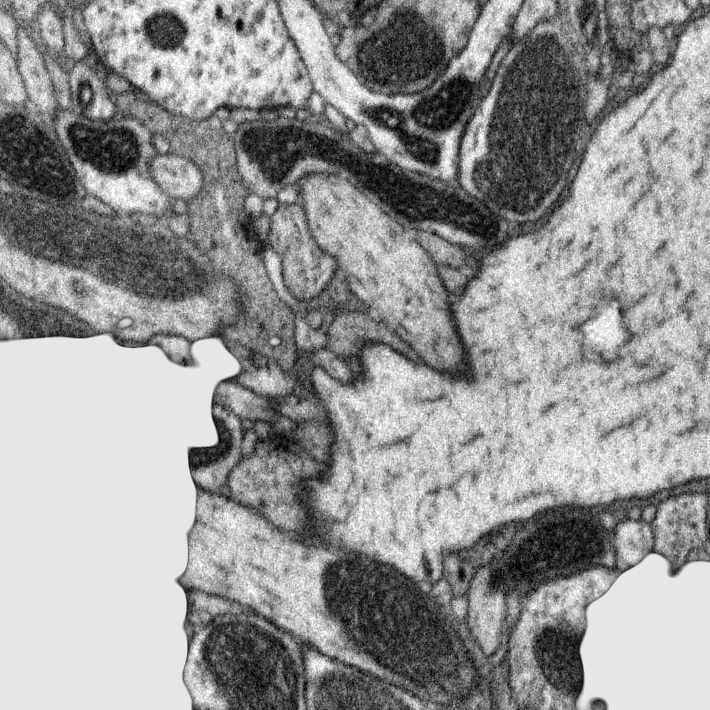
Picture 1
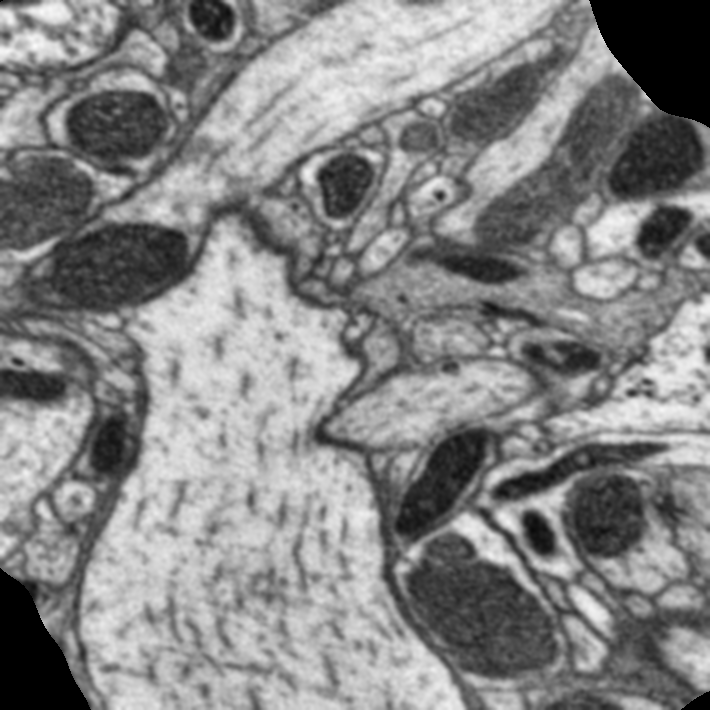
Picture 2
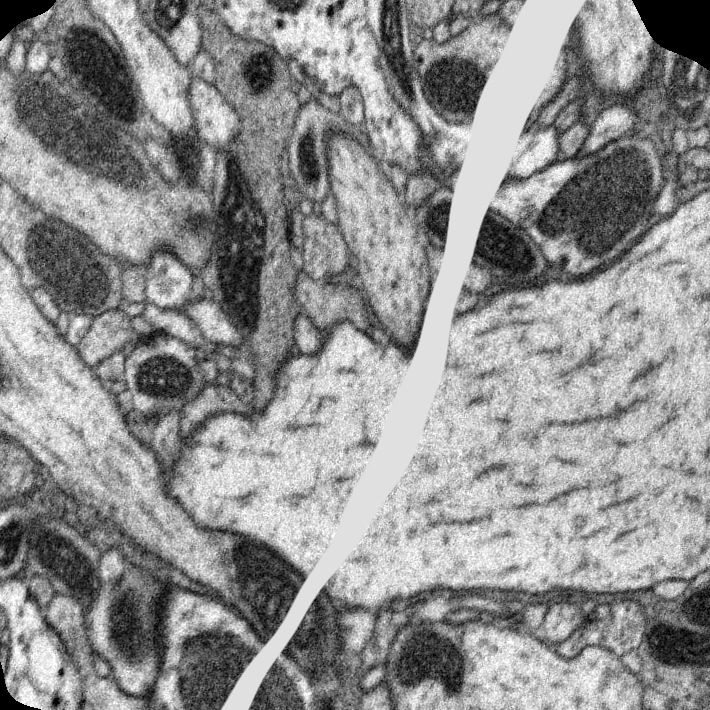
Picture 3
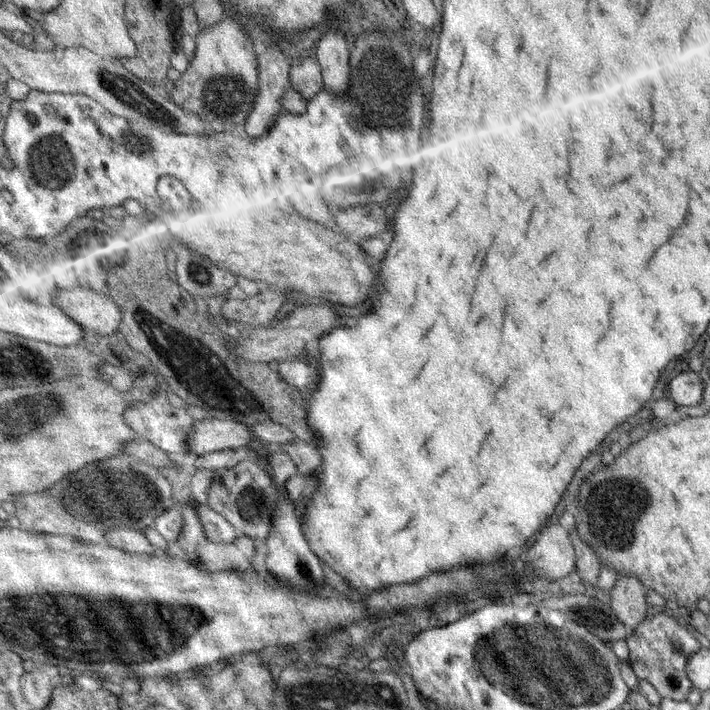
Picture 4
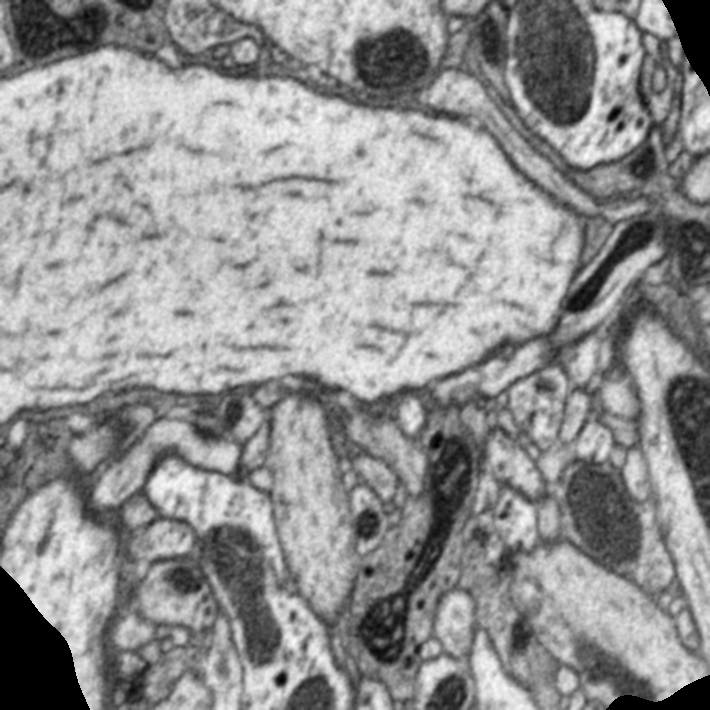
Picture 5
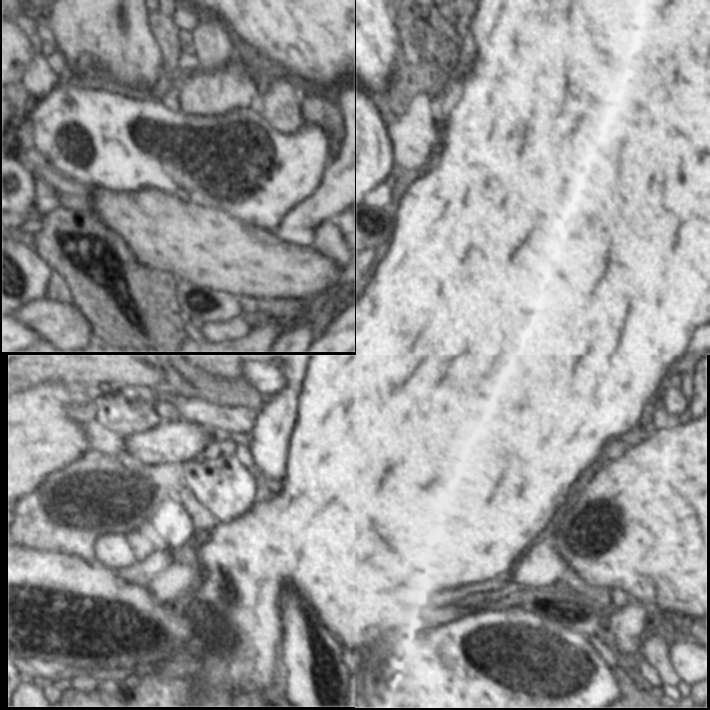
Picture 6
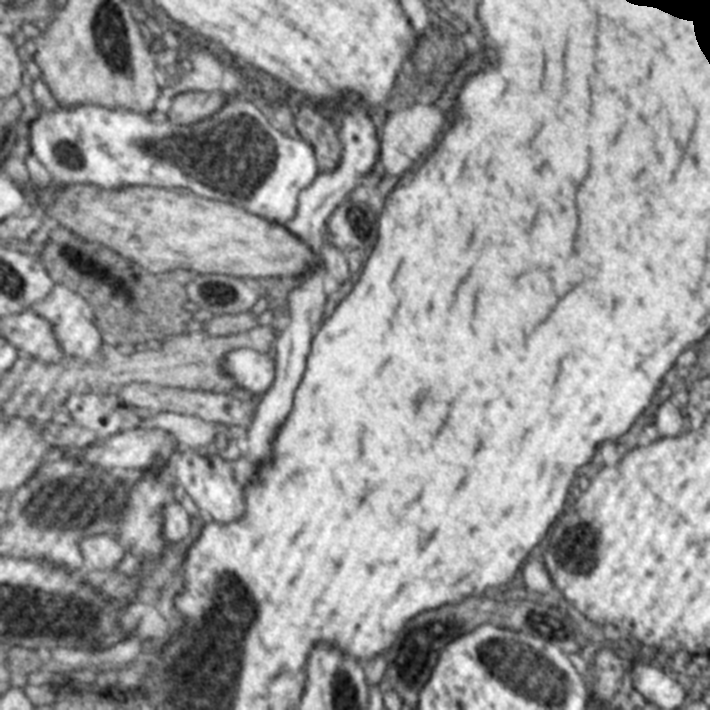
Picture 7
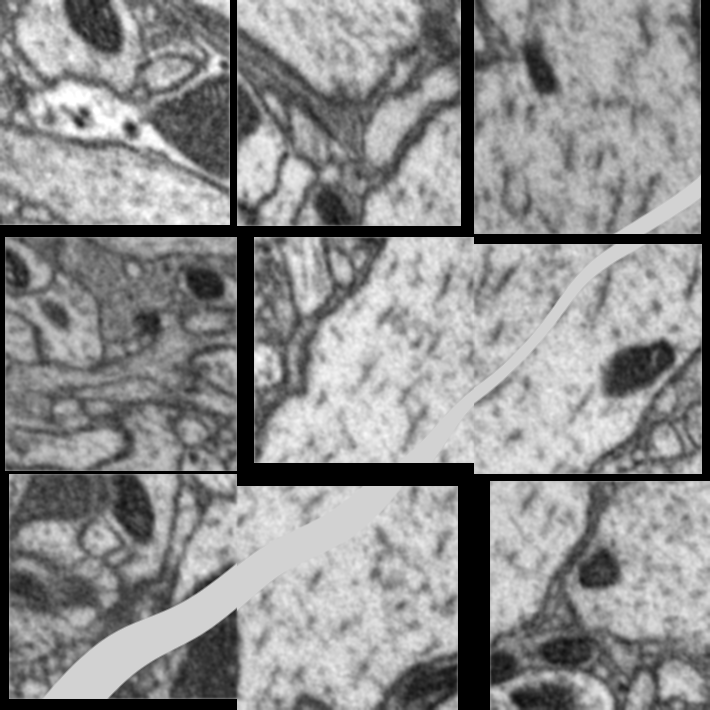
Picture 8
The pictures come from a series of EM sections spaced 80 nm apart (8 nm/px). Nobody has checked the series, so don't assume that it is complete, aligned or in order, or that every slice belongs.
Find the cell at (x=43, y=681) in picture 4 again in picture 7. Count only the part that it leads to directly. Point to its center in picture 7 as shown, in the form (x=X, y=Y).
(x=14, y=709)

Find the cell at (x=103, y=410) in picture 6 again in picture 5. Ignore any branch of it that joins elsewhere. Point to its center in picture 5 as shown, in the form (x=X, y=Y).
(x=514, y=514)

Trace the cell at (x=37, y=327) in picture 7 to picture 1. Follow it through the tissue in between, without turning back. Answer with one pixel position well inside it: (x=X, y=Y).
(x=181, y=180)

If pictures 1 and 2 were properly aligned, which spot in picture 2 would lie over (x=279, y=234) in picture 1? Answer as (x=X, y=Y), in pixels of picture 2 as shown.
(x=470, y=335)

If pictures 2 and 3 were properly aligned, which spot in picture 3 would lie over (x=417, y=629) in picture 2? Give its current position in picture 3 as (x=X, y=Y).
(x=637, y=250)

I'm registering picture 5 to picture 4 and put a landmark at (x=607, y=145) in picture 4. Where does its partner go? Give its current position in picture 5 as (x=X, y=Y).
(x=59, y=234)

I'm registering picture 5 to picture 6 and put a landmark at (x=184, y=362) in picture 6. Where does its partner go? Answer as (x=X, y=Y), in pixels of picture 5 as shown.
(x=443, y=505)

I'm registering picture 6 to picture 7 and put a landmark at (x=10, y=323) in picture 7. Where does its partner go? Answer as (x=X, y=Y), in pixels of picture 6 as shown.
(x=10, y=315)

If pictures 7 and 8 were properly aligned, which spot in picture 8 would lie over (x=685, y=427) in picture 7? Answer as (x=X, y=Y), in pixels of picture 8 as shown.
(x=680, y=444)

